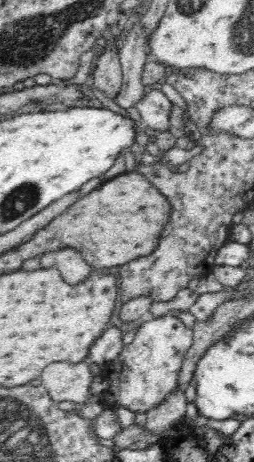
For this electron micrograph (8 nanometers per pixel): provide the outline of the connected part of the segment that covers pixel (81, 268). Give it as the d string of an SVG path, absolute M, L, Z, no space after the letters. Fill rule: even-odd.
M65 248L59 252L51 251L38 257L43 268L57 268L63 274L65 282L69 284L79 284L91 272L91 266L83 260L81 252L77 252L75 248Z

